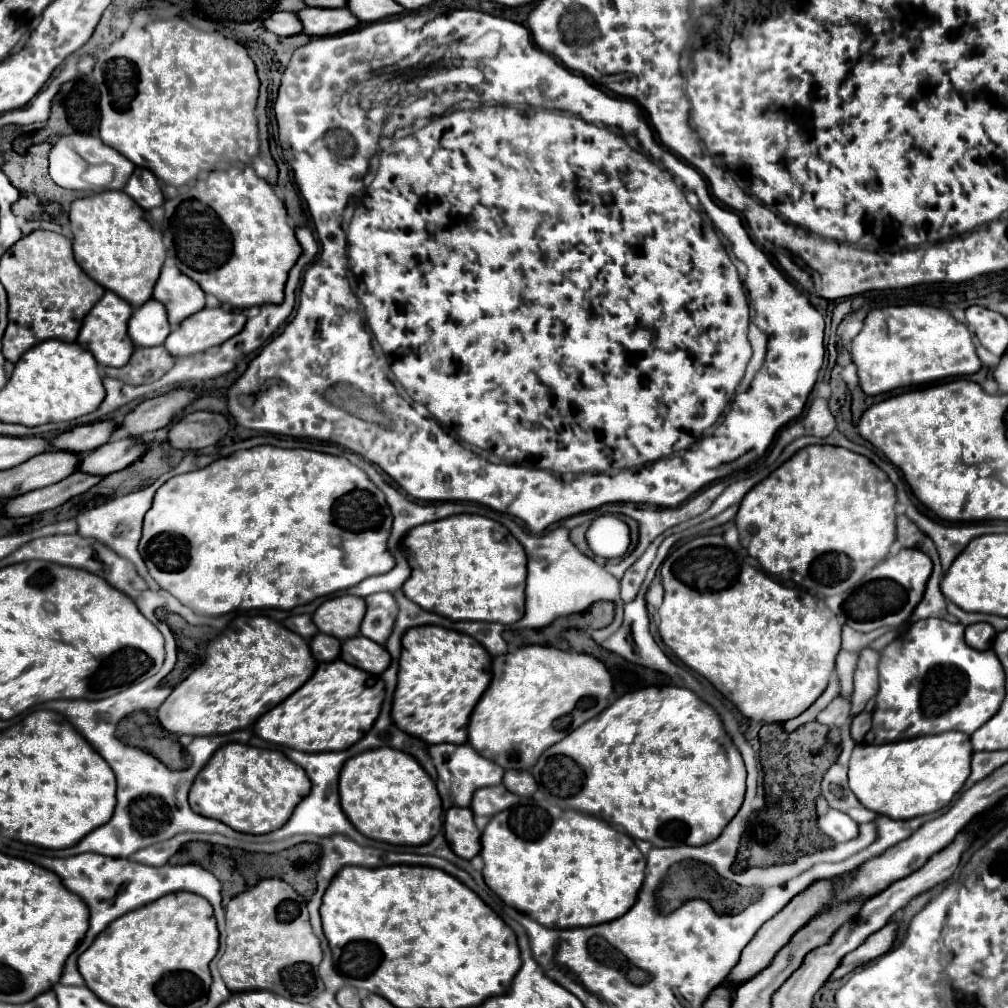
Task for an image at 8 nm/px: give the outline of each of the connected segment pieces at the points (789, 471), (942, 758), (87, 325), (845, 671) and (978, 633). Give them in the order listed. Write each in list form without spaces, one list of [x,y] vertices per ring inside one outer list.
[[[810,445],[800,449],[778,471],[770,473],[748,491],[740,503],[736,527],[740,531],[740,545],[766,573],[778,575],[784,581],[794,581],[818,597],[828,597],[856,587],[866,571],[886,559],[896,539],[897,519],[902,513],[906,515],[908,509],[902,502],[902,507],[894,511],[894,506],[901,506],[900,501],[896,502],[894,483],[868,457],[844,447]]]
[[[940,733],[886,745],[857,744],[850,758],[852,793],[870,811],[892,819],[912,819],[946,807],[970,775],[972,745],[964,733]]]
[[[106,291],[104,297],[86,315],[78,335],[78,343],[88,351],[92,351],[92,355],[100,365],[124,367],[134,353],[134,343],[128,339],[128,333],[126,333],[126,325],[128,325],[128,319],[132,317],[132,311],[134,311],[132,305],[128,305],[122,297],[118,297],[112,291]]]
[[[841,650],[836,657],[836,672],[841,685],[840,695],[850,701],[852,697],[853,686],[853,674],[859,659],[859,654],[850,653]]]
[[[974,623],[966,627],[966,643],[974,649],[990,649],[996,631],[988,623]]]

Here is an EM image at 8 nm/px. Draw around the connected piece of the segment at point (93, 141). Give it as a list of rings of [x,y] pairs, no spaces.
[[[72,133],[60,137],[48,155],[50,159],[50,177],[56,185],[76,191],[94,191],[100,193],[106,189],[122,189],[134,171],[134,163],[126,159],[116,149],[104,145],[100,137],[88,133]]]

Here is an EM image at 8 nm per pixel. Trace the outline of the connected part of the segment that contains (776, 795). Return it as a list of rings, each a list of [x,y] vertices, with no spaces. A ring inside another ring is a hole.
[[[812,721],[792,733],[784,731],[780,723],[766,723],[760,729],[760,763],[764,769],[766,805],[746,827],[736,863],[742,863],[744,867],[770,867],[792,863],[802,855],[830,847],[830,839],[824,837],[816,825],[816,797],[820,797],[824,771],[828,771],[838,755],[840,747],[828,741],[828,727],[822,723]]]

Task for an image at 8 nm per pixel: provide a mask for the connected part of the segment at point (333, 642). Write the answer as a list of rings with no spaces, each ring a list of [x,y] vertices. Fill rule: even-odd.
[[[316,635],[312,641],[310,641],[310,649],[312,649],[312,657],[318,661],[318,663],[328,663],[328,661],[334,661],[340,657],[340,641],[338,639],[332,639],[332,635]]]

